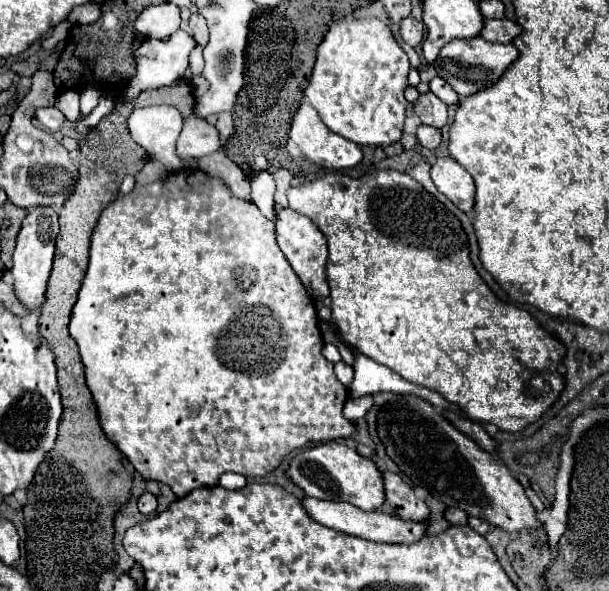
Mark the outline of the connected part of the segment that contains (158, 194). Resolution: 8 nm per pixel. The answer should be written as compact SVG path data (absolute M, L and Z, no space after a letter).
M179 170L175 174L169 174L167 178L159 180L159 182L151 182L151 184L137 184L133 188L133 192L117 198L115 202L111 202L99 216L99 222L97 222L97 228L93 230L93 236L91 236L91 260L89 260L89 268L87 268L87 274L85 274L85 280L81 284L81 290L79 290L79 298L77 298L77 304L73 306L73 314L71 314L71 324L69 324L69 332L71 336L75 338L77 346L79 346L79 352L81 352L81 360L83 360L83 366L85 366L85 376L87 376L87 386L93 394L93 400L97 404L97 410L99 410L99 422L101 422L101 428L103 432L107 434L107 438L129 458L129 462L133 464L133 468L145 478L145 480L157 480L157 482L163 482L167 486L171 486L171 490L177 494L177 496L185 496L201 486L215 486L219 476L225 474L225 472L237 472L245 478L255 478L255 476L265 476L269 474L273 468L279 466L279 460L289 454L291 450L295 448L305 448L307 444L311 442L325 442L325 440L337 440L337 438L345 438L345 436L351 436L353 434L353 424L349 420L343 418L343 404L347 400L347 388L337 380L335 372L333 372L333 364L327 362L321 354L321 348L323 348L323 338L321 338L321 332L319 332L319 318L317 318L317 310L315 310L315 304L311 300L311 296L305 292L303 284L299 282L297 274L291 270L289 262L285 260L285 256L281 254L277 242L275 242L275 224L271 226L273 222L269 218L265 218L261 214L261 210L257 206L253 206L253 202L247 202L247 200L241 200L237 196L233 196L231 188L221 180L221 178L215 178L215 176L209 176L201 170Z

